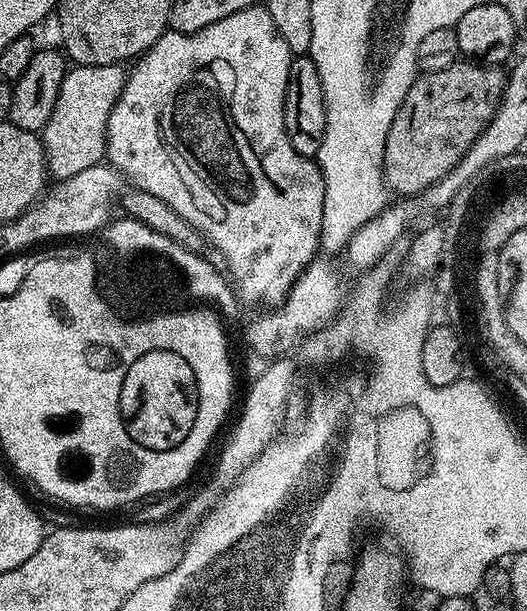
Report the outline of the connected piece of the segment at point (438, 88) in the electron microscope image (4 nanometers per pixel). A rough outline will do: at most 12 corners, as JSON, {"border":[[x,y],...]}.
{"border":[[495,66],[421,73],[390,124],[384,182],[419,196],[478,140]]}

